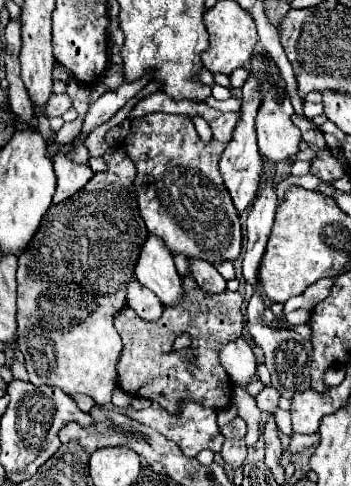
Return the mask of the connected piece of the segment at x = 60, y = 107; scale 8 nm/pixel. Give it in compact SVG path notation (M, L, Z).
M53 95L47 103L47 117L61 117L67 109L71 109L71 99L67 95Z

